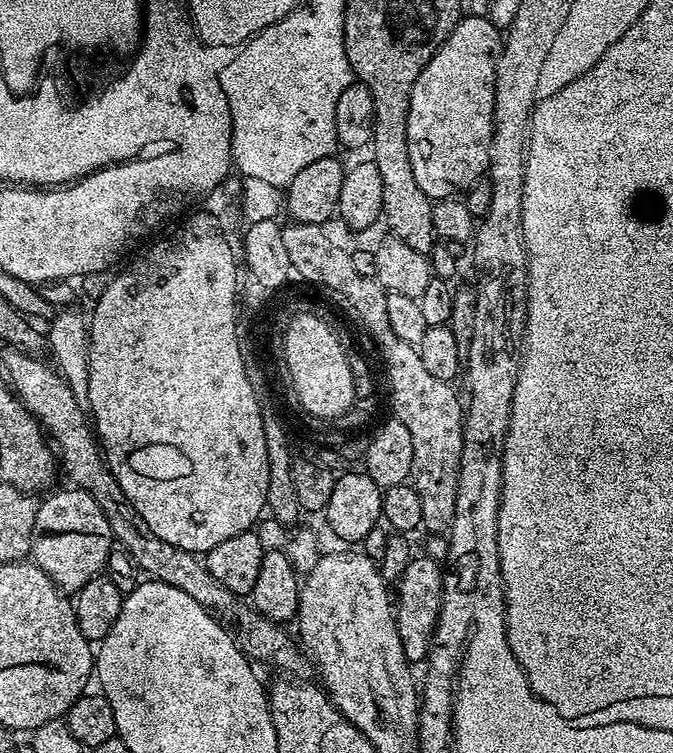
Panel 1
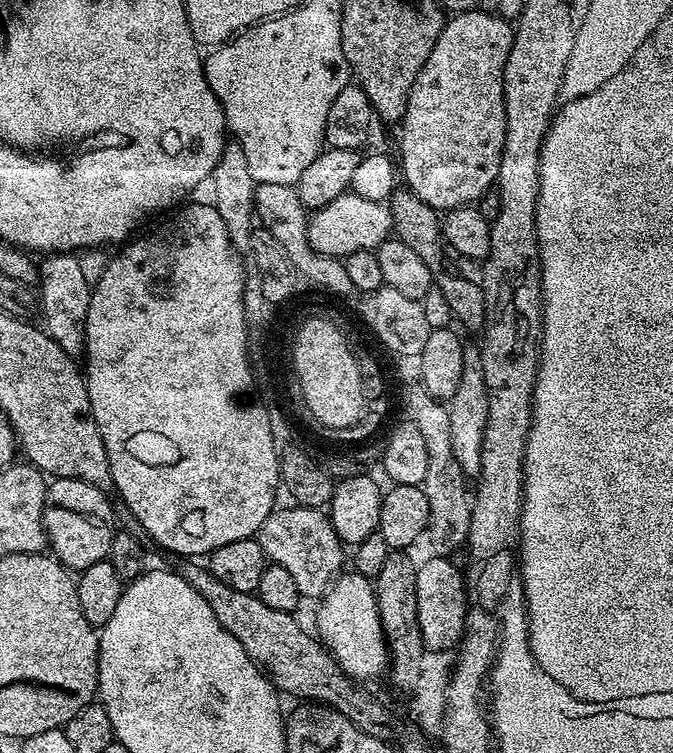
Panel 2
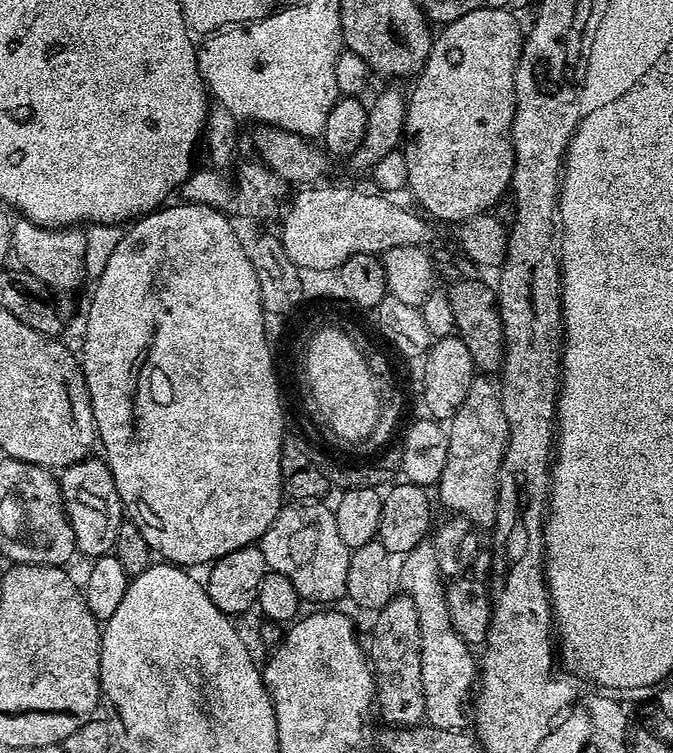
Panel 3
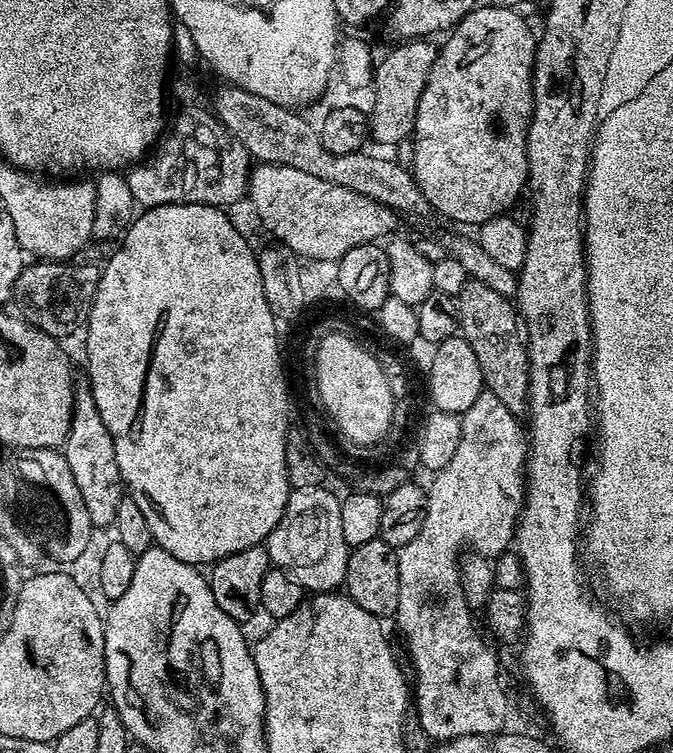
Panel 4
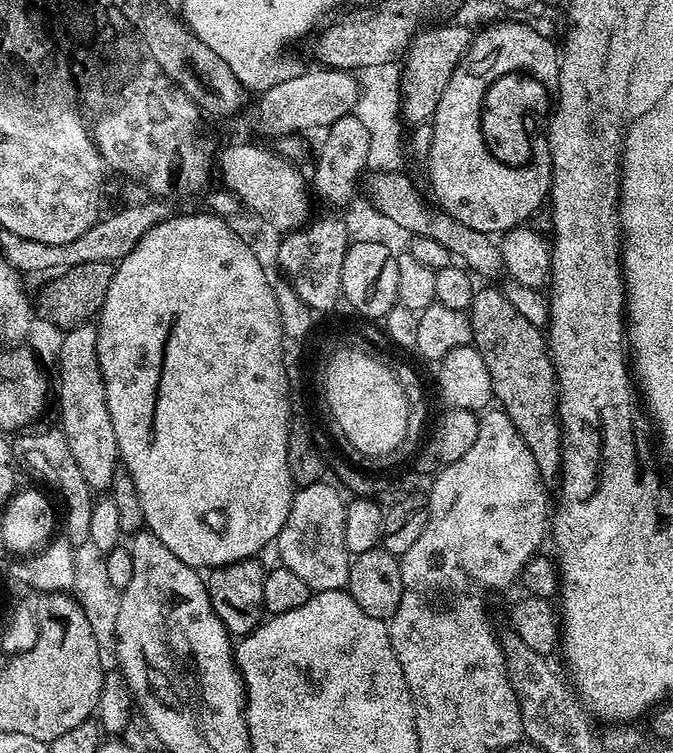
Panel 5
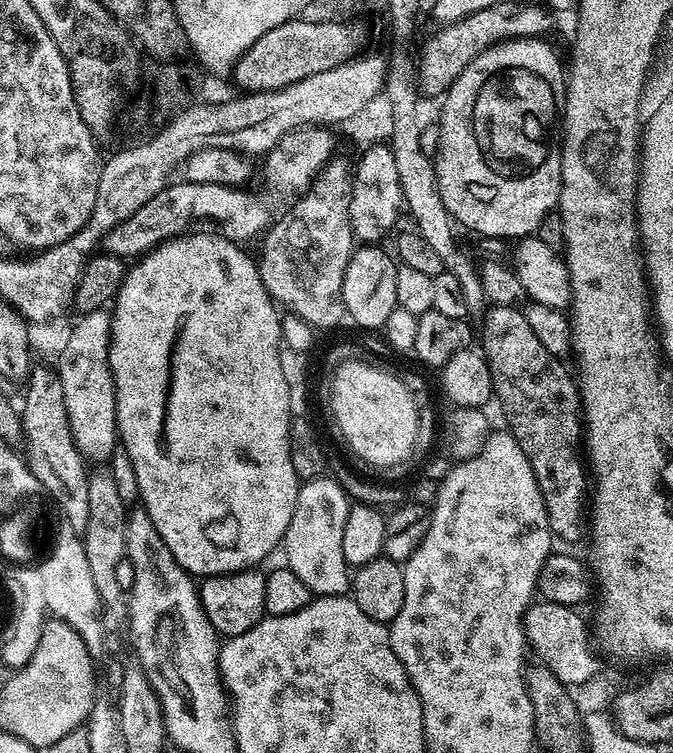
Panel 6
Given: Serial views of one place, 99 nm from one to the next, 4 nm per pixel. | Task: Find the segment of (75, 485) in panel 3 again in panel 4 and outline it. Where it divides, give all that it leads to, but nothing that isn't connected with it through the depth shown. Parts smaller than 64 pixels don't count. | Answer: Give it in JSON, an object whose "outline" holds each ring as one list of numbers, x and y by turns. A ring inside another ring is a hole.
{"outline":[[87,386,76,388,72,407,72,425,62,449,66,462,70,462,70,474,78,484,78,494,86,504,86,514,96,528,109,527,118,514,118,502,122,498,122,481,118,470,118,458,114,458,114,442,106,424,94,406,92,389]]}

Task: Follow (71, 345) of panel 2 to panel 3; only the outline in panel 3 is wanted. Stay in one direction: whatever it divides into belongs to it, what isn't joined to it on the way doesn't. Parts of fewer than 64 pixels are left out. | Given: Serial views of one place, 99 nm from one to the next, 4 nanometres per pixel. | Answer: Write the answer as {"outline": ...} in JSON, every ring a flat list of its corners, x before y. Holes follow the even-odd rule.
{"outline":[[20,218,12,226,11,251,21,260,23,271,34,274,53,293,72,292,83,282,84,263,88,260,88,240,80,231,76,226,45,228]]}

